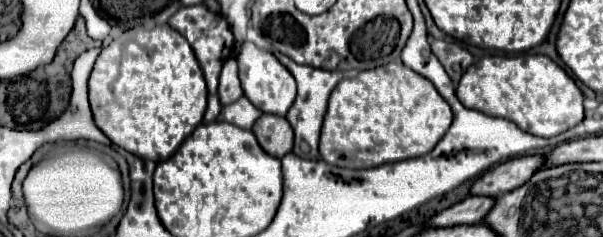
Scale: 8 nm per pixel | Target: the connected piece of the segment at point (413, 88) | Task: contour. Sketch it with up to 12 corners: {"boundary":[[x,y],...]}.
{"boundary":[[403,64],[345,78],[319,152],[375,168],[435,148],[453,112]]}

